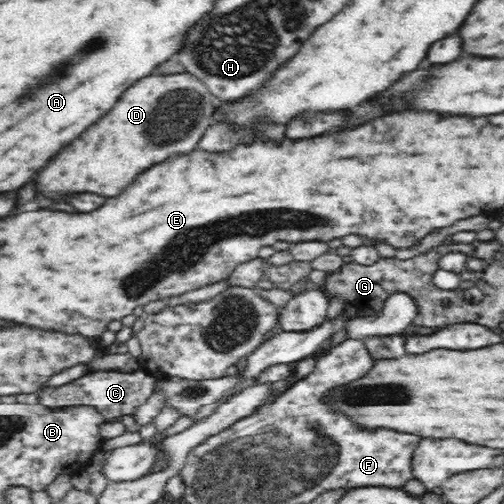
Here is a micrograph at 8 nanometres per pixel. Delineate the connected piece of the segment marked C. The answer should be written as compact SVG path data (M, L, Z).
M141 367L131 372L98 371L86 372L80 378L56 388L44 388L37 391L38 399L48 408L66 408L66 406L96 407L106 422L117 420L120 416L134 415L136 408L146 404L155 392L156 376Z

